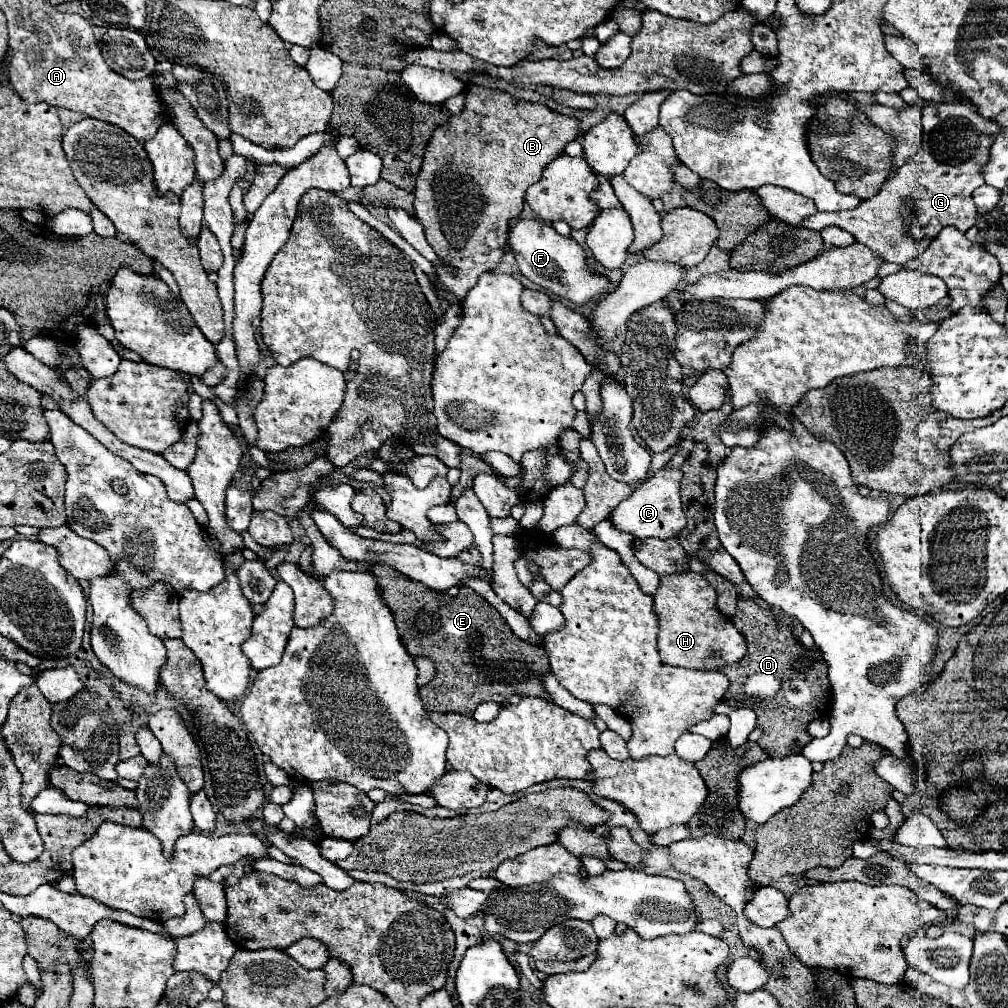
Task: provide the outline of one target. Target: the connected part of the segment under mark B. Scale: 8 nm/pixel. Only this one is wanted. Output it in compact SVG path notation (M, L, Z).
M468 84L464 96L464 110L456 116L450 116L444 126L434 130L434 136L426 146L424 162L414 188L416 218L422 222L430 246L446 264L458 268L458 272L452 274L438 266L436 272L440 284L442 288L452 290L460 300L464 300L466 292L476 284L478 276L494 270L506 254L508 232L512 226L510 220L520 216L528 186L538 182L546 164L562 156L566 144L582 134L578 118L554 112L540 102L518 100L504 90Z

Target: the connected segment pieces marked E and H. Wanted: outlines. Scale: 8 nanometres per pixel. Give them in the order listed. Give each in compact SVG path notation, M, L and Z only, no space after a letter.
M374 564L372 574L376 576L378 586L382 588L384 600L394 614L400 638L402 638L406 650L410 652L410 656L428 656L436 662L434 680L420 688L420 698L428 712L458 712L458 714L472 716L478 704L482 704L486 700L506 704L508 698L514 694L544 698L544 700L552 702L552 698L546 692L544 682L542 682L542 678L546 674L550 674L550 664L548 664L544 646L520 640L510 630L506 620L498 614L498 610L486 598L482 598L478 592L474 592L468 586L460 586L460 594L450 596L448 592L432 590L426 584L400 574L396 568L392 568L388 564Z
M698 572L660 576L660 586L654 596L654 614L658 616L658 652L664 664L686 666L690 670L720 670L724 666L736 664L746 654L748 646L744 636L734 628L734 624L730 624L728 616L722 616L718 612L716 590Z

